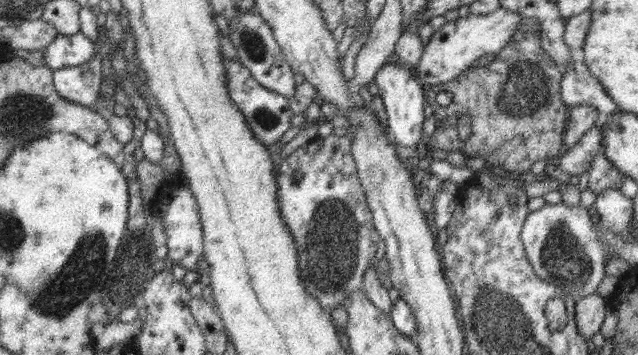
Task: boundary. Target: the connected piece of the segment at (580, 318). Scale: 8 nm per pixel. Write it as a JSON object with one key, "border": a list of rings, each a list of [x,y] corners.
{"border":[[[597,293],[575,301],[576,326],[580,334],[589,339],[601,330],[607,312],[604,299]]]}

